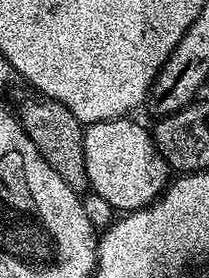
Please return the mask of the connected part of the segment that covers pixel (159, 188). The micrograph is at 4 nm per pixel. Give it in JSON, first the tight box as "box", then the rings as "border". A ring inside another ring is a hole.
{"box":[84,116,170,212],"border":[[[125,116],[114,120],[93,122],[84,127],[86,176],[91,193],[96,193],[116,212],[140,210],[151,206],[170,181],[170,167],[158,152],[149,127],[135,122],[135,117]]]}

